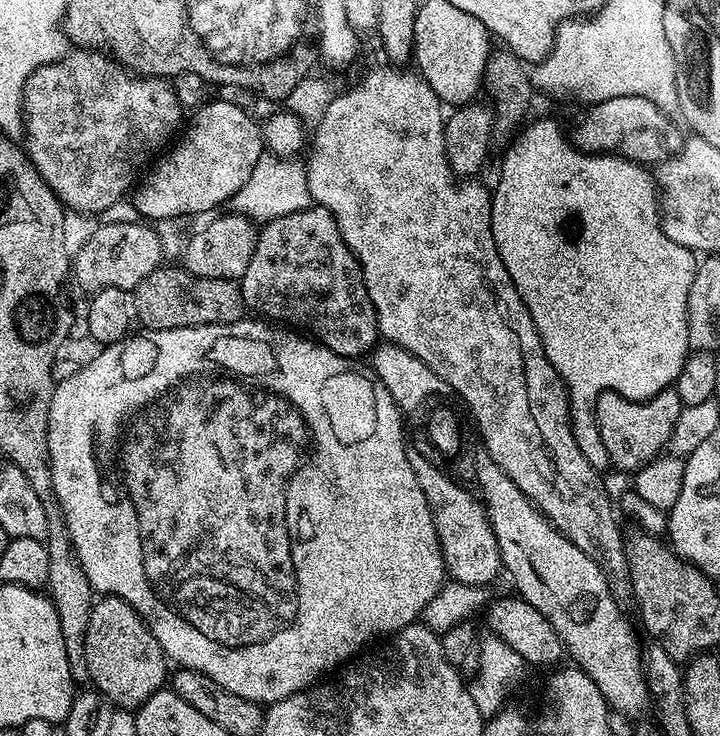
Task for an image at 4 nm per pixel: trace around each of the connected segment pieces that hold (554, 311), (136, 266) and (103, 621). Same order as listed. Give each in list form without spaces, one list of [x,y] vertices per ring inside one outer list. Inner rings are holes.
[[[536,120],[531,124],[531,122],[525,123],[523,127],[515,133],[514,138],[516,141],[508,148],[508,153],[504,156],[504,161],[500,164],[500,177],[496,180],[496,188],[491,189],[492,194],[492,233],[494,234],[494,242],[498,246],[498,254],[502,258],[502,262],[506,266],[506,270],[510,274],[510,278],[514,282],[514,286],[518,290],[518,294],[522,298],[522,302],[526,306],[526,310],[530,314],[530,318],[534,322],[534,326],[538,330],[540,335],[540,341],[544,347],[544,353],[546,358],[550,362],[550,366],[554,366],[554,370],[562,378],[562,382],[566,386],[568,391],[568,401],[572,407],[572,433],[574,434],[574,442],[578,442],[578,450],[582,450],[582,458],[586,458],[586,462],[590,462],[590,466],[594,466],[597,470],[604,470],[604,467],[607,469],[611,465],[612,459],[610,454],[606,454],[606,446],[602,446],[602,434],[598,434],[598,422],[596,421],[596,399],[602,395],[603,392],[614,391],[618,394],[622,394],[627,400],[648,400],[654,394],[658,394],[662,391],[663,388],[675,385],[678,374],[682,370],[682,366],[686,362],[686,358],[690,354],[690,349],[688,347],[688,315],[686,314],[686,302],[688,301],[688,295],[690,294],[690,282],[694,282],[694,274],[696,273],[696,265],[698,263],[697,257],[688,249],[686,246],[678,246],[678,242],[674,242],[666,233],[664,232],[664,225],[662,223],[661,213],[658,211],[658,185],[656,182],[655,175],[645,165],[638,164],[634,160],[628,160],[625,156],[619,154],[597,154],[595,152],[580,152],[572,145],[571,139],[566,135],[565,129],[564,132],[560,129],[560,124],[556,120]],[[539,144],[544,144],[544,149],[540,152],[540,168],[541,172],[535,176],[532,173],[532,151],[535,150]],[[524,176],[524,180],[528,185],[525,186],[524,192],[520,189],[520,179]],[[524,208],[536,208],[533,212],[528,212],[524,216]]]
[[[144,222],[101,223],[88,236],[88,241],[74,256],[74,280],[77,280],[88,294],[103,288],[134,290],[155,268],[161,267],[164,248],[155,227]]]
[[[100,596],[90,610],[90,626],[86,626],[86,665],[90,684],[109,704],[120,710],[135,710],[165,687],[170,676],[170,664],[158,638],[148,629],[148,623],[126,602],[117,596]]]

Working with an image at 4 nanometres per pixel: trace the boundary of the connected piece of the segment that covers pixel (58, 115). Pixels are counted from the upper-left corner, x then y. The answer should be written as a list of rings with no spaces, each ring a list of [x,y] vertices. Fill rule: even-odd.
[[[100,50],[73,53],[39,68],[28,79],[22,132],[28,135],[28,159],[65,209],[102,214],[133,191],[145,165],[177,135],[180,100],[167,79],[141,78]],[[64,83],[76,83],[65,96],[36,93]]]

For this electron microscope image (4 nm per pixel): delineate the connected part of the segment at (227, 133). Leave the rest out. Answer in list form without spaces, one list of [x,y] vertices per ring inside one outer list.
[[[219,98],[202,105],[192,125],[183,129],[184,137],[182,132],[175,141],[176,148],[169,147],[147,169],[148,177],[146,172],[139,181],[134,192],[134,205],[139,215],[145,221],[156,222],[152,220],[200,216],[219,204],[227,205],[235,192],[250,178],[255,164],[266,152],[260,128],[250,117],[244,109]]]

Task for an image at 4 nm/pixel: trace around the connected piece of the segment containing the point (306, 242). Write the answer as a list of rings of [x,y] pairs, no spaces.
[[[311,206],[301,212],[269,220],[259,229],[256,243],[260,245],[260,264],[256,264],[256,272],[246,266],[238,281],[245,309],[252,311],[253,308],[257,317],[287,326],[339,356],[357,358],[363,352],[368,354],[375,349],[378,329],[374,302],[370,302],[360,264],[354,258],[350,246],[346,246],[338,230],[338,222],[330,214],[330,210]]]

